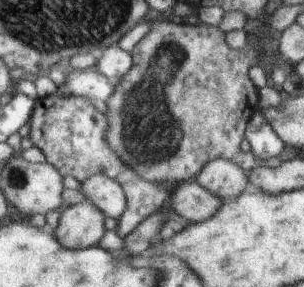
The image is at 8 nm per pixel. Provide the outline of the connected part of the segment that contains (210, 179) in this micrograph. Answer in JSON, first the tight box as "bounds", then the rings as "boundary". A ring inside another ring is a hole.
{"bounds":[194,158,248,199],"boundary":[[[217,158],[208,162],[194,178],[201,187],[219,199],[241,195],[247,187],[248,174],[232,161]]]}

